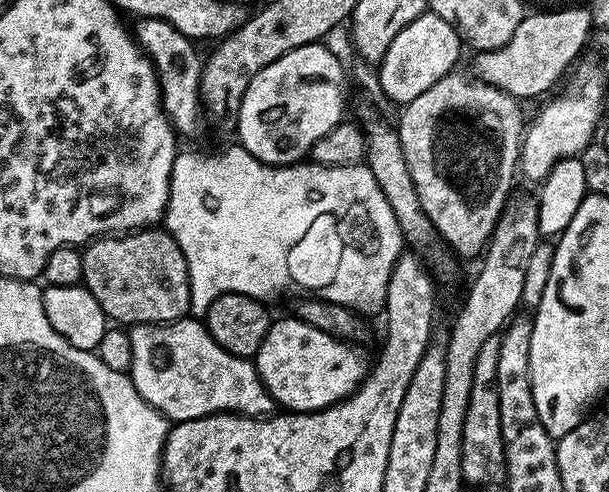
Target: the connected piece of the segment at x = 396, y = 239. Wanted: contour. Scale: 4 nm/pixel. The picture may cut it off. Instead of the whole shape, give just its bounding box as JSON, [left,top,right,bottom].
[163,146,405,318]

